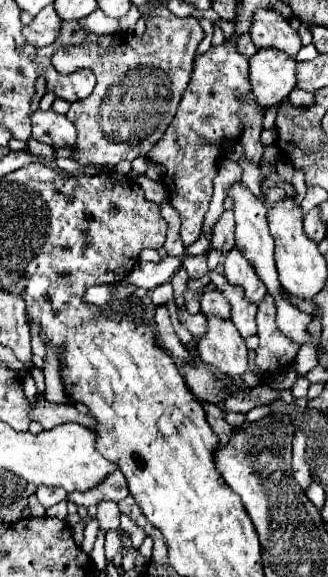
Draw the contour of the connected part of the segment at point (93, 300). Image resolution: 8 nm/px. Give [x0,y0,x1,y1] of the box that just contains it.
[82,286,112,306]

